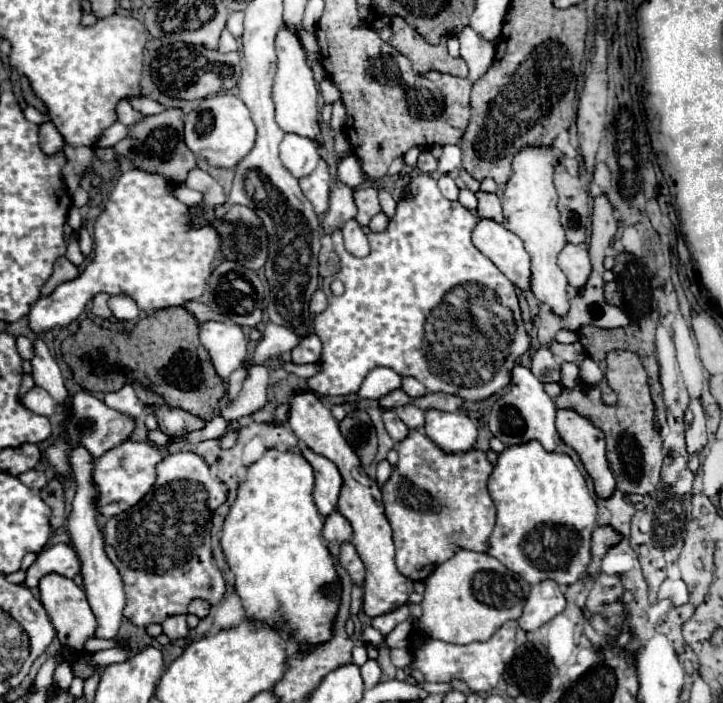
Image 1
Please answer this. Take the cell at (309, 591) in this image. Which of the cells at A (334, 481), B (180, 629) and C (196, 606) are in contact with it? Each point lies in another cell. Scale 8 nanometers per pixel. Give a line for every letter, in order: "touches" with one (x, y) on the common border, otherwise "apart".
A: touches (313, 484)
B: apart
C: apart

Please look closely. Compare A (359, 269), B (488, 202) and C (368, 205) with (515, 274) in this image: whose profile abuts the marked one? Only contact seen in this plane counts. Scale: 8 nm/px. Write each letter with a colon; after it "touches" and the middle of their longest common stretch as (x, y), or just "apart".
A: touches (491, 260)
B: touches (491, 219)
C: apart

